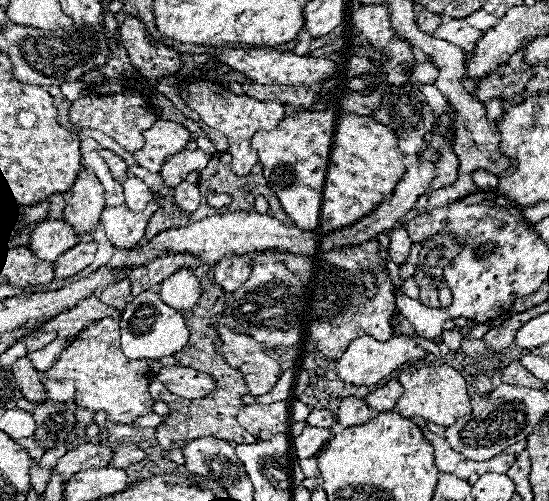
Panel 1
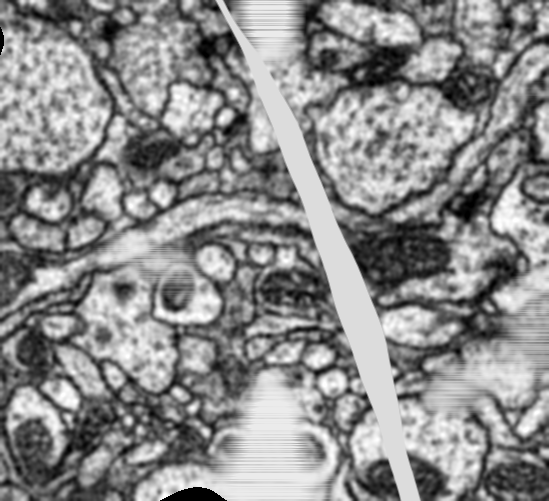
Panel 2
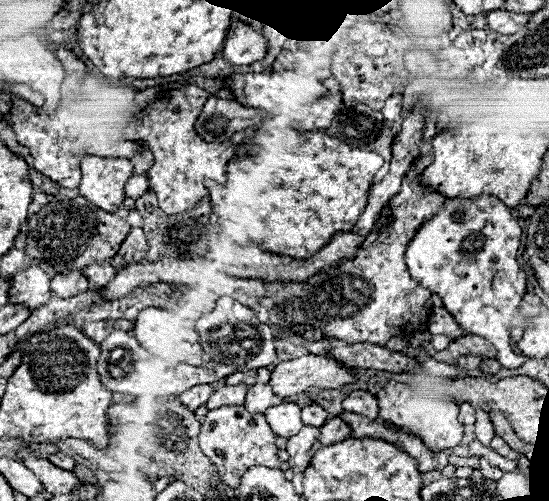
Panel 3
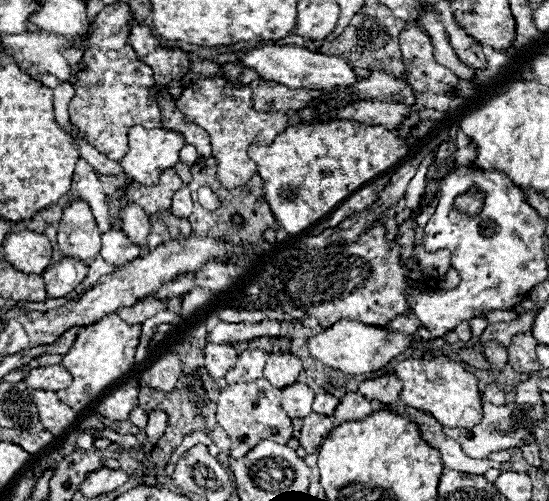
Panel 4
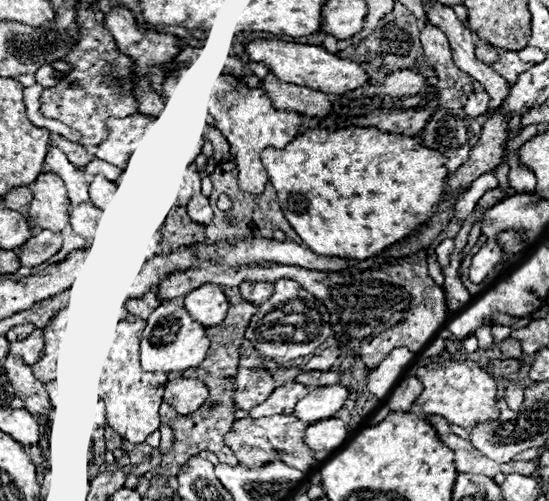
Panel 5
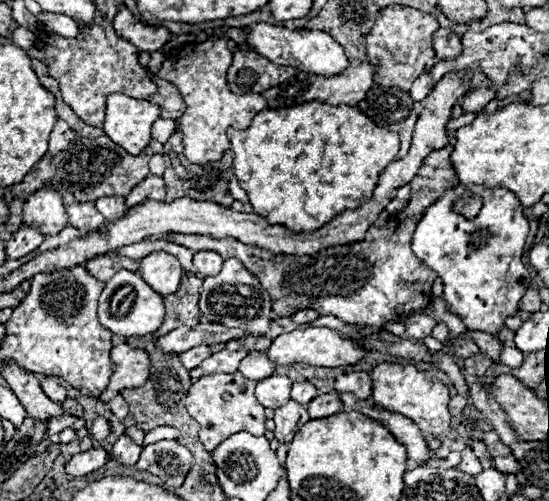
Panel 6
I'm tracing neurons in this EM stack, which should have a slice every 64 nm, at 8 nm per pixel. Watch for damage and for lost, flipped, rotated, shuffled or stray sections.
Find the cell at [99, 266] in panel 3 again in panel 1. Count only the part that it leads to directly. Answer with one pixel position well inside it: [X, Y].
[138, 196]

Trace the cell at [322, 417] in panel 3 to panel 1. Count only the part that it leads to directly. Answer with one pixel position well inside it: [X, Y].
[317, 418]

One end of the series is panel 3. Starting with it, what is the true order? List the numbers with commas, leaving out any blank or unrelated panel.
3, 6, 2, 4, 5, 1

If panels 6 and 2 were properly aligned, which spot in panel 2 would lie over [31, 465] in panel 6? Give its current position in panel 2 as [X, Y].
[96, 455]

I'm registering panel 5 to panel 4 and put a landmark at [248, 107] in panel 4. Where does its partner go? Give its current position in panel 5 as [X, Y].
[263, 106]

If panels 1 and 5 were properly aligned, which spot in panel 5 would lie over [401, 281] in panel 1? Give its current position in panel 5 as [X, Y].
[446, 295]

